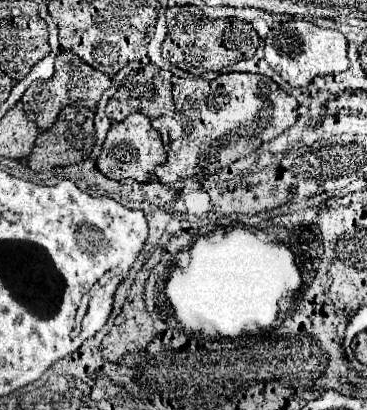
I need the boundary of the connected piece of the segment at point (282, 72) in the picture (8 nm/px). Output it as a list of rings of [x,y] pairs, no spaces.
[[[305,20],[283,22],[279,28],[273,28],[267,34],[265,60],[289,86],[307,86],[317,76],[335,74],[349,68],[347,38],[339,30],[325,30]]]

